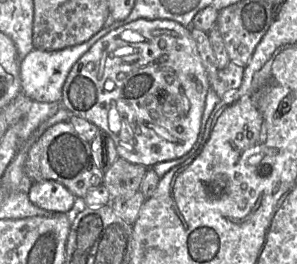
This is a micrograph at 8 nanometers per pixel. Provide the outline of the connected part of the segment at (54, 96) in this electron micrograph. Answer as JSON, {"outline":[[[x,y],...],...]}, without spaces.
{"outline":[[[114,21],[110,26],[103,27],[98,33],[86,42],[58,51],[43,51],[33,49],[20,61],[20,79],[22,92],[33,101],[41,103],[60,102],[65,80],[72,66],[87,52],[99,39],[109,32],[121,27],[121,21]]]}

